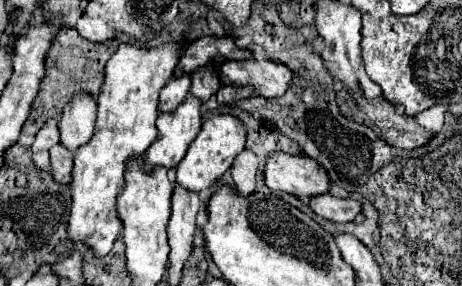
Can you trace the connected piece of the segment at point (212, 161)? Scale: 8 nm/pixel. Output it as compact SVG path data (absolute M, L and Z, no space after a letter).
M220 114L220 116L208 118L202 124L202 130L196 136L196 140L190 144L186 156L178 164L178 170L176 170L178 184L182 184L184 188L194 190L194 192L202 192L202 190L210 188L232 166L234 158L244 150L244 144L246 144L246 130L244 130L244 124L240 122L240 118L230 116L230 114Z

